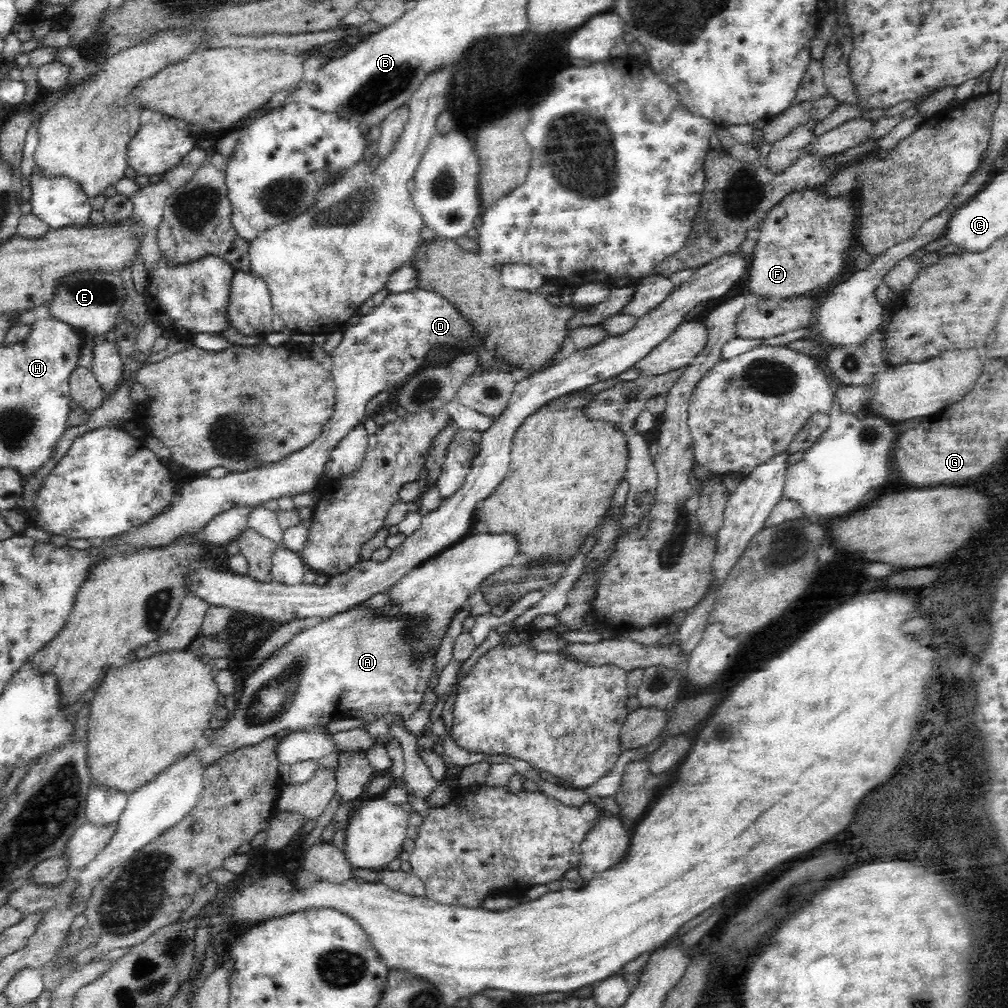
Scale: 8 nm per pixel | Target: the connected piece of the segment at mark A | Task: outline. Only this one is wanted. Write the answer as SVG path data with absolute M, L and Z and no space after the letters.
M360 604L323 618L312 628L302 629L282 648L272 652L270 657L249 675L238 700L236 714L230 716L230 722L216 730L216 734L212 734L214 740L206 740L202 748L193 749L192 754L197 758L199 766L211 766L230 752L258 744L280 730L304 731L304 728L324 726L336 720L347 722L356 719L356 712L395 712L402 714L404 720L412 718L412 714L424 702L428 682L436 670L436 659L430 656L420 658L420 662L413 662L409 658L411 648L407 642L406 625L400 618L392 618L384 608L372 609Z

